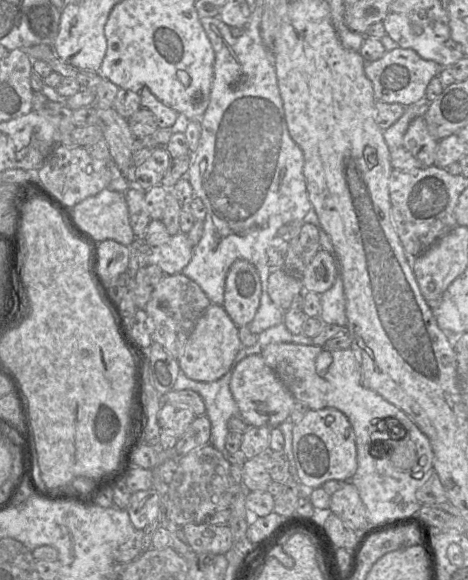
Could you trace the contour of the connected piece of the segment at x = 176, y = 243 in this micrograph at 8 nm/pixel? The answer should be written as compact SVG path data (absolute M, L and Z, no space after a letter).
M151 220L144 235L149 246L148 265L157 265L165 275L180 273L190 262L194 248L186 234L171 235L162 220Z

